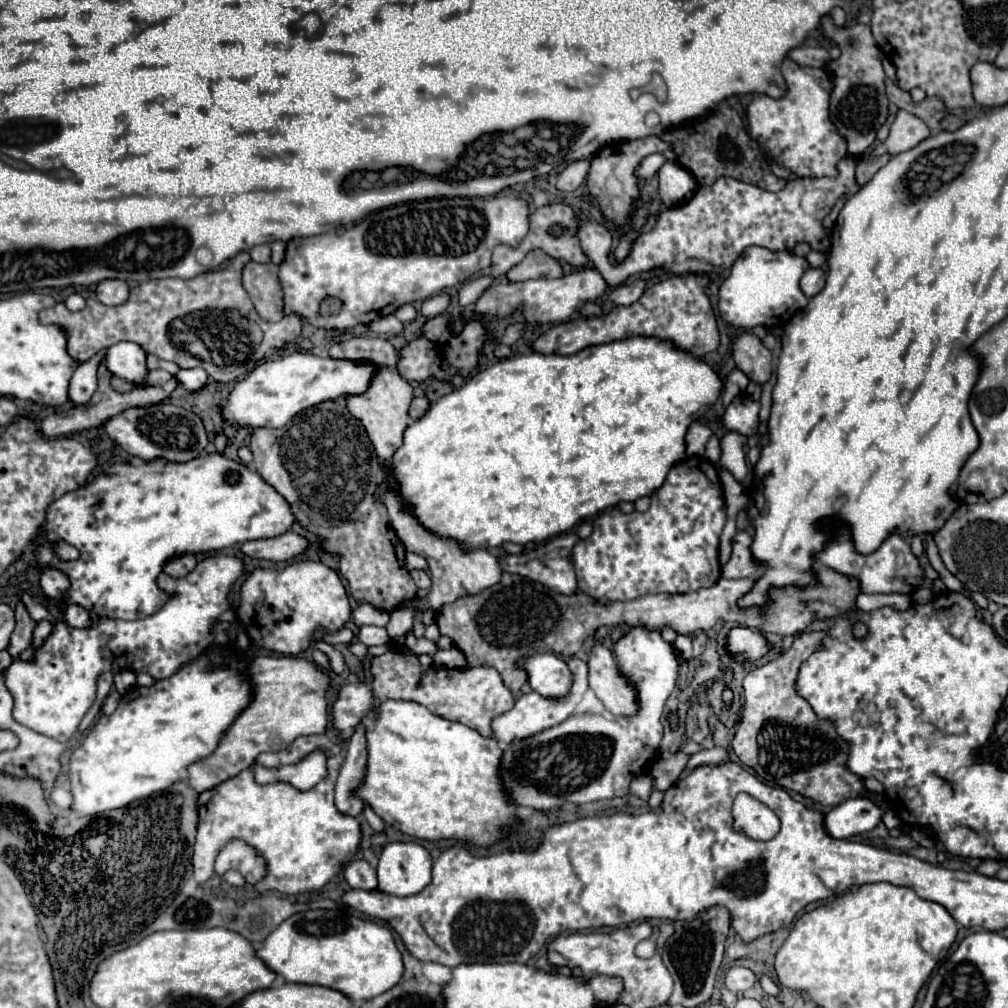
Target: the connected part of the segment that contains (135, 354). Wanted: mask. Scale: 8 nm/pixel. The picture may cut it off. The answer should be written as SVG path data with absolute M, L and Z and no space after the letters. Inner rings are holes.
M118 342L108 348L106 352L106 366L108 370L134 384L144 384L148 378L148 366L146 366L146 352L142 346L134 342Z

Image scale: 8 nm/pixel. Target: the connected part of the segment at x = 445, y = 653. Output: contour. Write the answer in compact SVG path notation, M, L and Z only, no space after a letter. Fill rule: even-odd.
M438 648L434 652L434 664L436 666L446 666L446 668L464 668L466 666L466 658L462 656L462 652L458 648L450 648L450 650L444 650L444 648Z

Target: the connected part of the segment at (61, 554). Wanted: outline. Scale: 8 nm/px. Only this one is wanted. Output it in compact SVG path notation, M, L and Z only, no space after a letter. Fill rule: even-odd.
M56 542L54 544L54 554L60 558L60 560L76 560L78 558L78 550L66 542Z

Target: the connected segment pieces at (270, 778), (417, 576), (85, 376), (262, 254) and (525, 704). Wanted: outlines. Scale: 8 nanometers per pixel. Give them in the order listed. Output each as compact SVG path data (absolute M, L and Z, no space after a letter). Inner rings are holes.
M312 752L302 762L294 764L294 766L282 766L276 770L256 766L256 782L260 782L260 784L284 780L300 790L308 790L322 778L326 778L326 756L322 752Z
M410 570L410 576L414 578L416 586L418 586L422 592L426 592L426 590L430 588L430 584L432 584L432 580L430 580L428 572L424 572L424 570Z
M102 348L98 352L98 356L90 358L88 362L80 364L78 370L74 372L72 376L72 382L70 382L70 400L74 404L84 404L92 398L92 394L96 392L96 370L94 370L94 362L100 362L102 360L102 354L106 352L106 348Z
M260 244L260 246L254 246L250 250L250 256L254 262L258 264L268 264L270 262L270 246L268 244Z
M572 656L568 660L568 668L574 674L574 684L570 688L568 698L564 698L564 700L548 700L548 698L544 698L544 696L540 696L536 692L528 692L528 694L524 694L524 696L520 696L516 700L512 710L504 712L502 716L494 716L494 720L492 720L492 736L502 744L512 744L514 740L524 740L526 736L534 736L534 734L538 734L542 730L548 730L548 728L564 722L566 718L570 718L574 708L576 708L576 704L580 702L582 694L588 690L588 680L586 680L586 662L584 660Z

